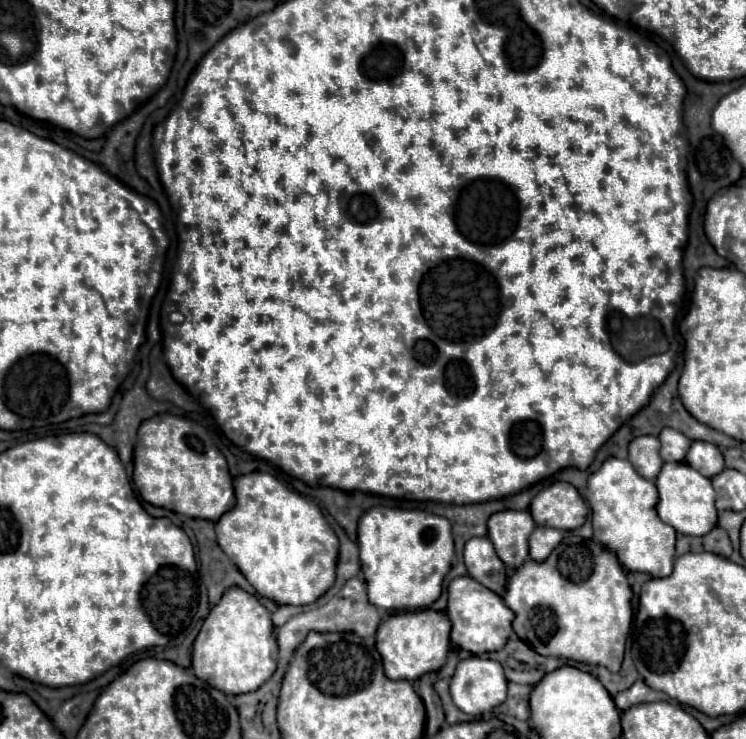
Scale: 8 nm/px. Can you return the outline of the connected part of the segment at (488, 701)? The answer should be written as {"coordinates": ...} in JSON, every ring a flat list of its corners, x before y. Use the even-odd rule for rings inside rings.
{"coordinates":[[469,657,459,661,455,675,451,677,451,697,453,697,453,703,463,713,469,713,475,717,501,705,507,697,507,679,503,673,503,665,499,661,481,659,481,657]]}

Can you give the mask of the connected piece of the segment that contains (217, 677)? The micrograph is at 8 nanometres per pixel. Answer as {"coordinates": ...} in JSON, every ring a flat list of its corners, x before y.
{"coordinates":[[239,587,223,593,221,601,209,611,203,627,193,643,193,671,211,687,227,693,241,695,257,691,277,667,277,639,271,623,271,613,259,599]]}

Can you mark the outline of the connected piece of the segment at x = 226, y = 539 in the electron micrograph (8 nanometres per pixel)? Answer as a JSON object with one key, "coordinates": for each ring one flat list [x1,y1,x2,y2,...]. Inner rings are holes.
{"coordinates":[[270,473,235,479,237,505,215,525,217,543,261,597,277,605,309,605,335,581,339,541,319,505]]}

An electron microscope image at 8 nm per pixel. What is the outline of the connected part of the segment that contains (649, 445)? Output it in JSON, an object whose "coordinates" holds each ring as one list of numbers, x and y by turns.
{"coordinates":[[653,435,633,439,629,445,629,461,641,477,653,481,663,465,663,459,659,459,659,439]]}

